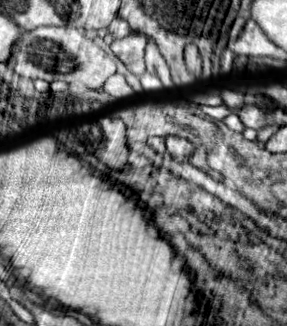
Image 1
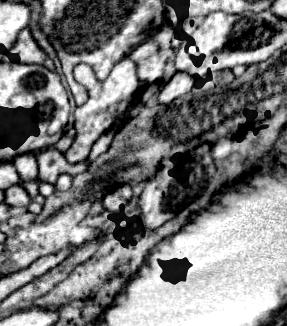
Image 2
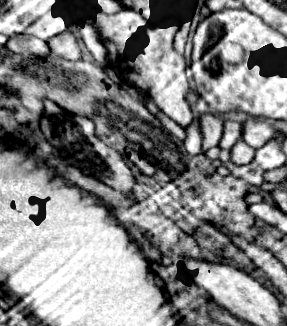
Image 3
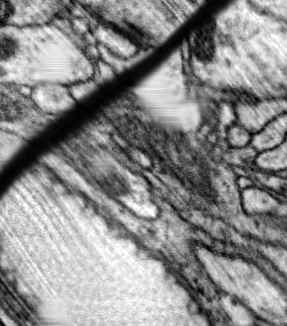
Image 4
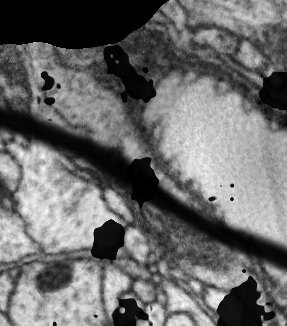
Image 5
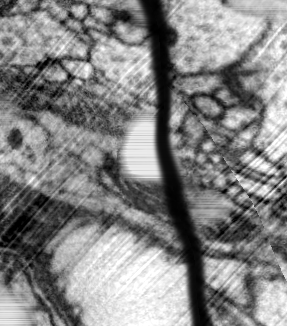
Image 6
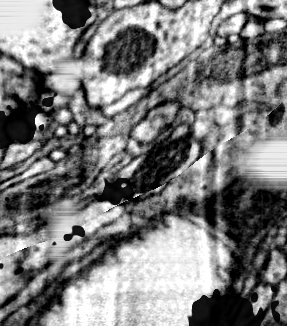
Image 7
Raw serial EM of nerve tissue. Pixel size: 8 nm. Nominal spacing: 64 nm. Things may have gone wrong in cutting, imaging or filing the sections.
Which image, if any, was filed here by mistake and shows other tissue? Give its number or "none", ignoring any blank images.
none

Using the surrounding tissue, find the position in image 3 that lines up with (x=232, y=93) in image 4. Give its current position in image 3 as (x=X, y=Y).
(x=235, y=106)

